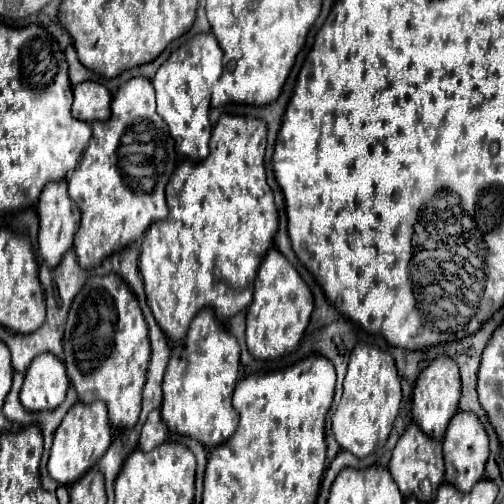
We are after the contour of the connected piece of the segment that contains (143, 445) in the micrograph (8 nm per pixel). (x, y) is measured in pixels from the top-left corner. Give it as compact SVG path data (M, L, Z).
M160 410L150 412L150 416L142 428L142 434L140 434L140 450L150 452L152 448L160 446L166 440L166 434L168 434L168 428L160 416Z

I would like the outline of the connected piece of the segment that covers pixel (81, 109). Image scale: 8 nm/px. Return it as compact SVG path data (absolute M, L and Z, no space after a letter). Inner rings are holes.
M90 80L80 82L74 86L72 116L76 116L82 122L108 120L110 102L112 102L112 96L106 90L106 86L98 84L98 82L90 82Z

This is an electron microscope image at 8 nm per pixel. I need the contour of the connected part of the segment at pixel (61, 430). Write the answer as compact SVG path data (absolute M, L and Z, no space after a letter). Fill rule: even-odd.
M94 400L92 404L76 402L64 420L60 422L54 442L50 448L50 460L48 460L48 474L58 484L72 484L76 482L88 468L92 468L100 456L108 450L108 444L112 442L112 428L108 422L108 410L102 400Z

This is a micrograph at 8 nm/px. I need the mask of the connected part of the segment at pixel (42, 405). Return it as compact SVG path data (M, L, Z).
M40 354L26 370L20 402L30 412L58 408L68 392L66 366L54 354Z

